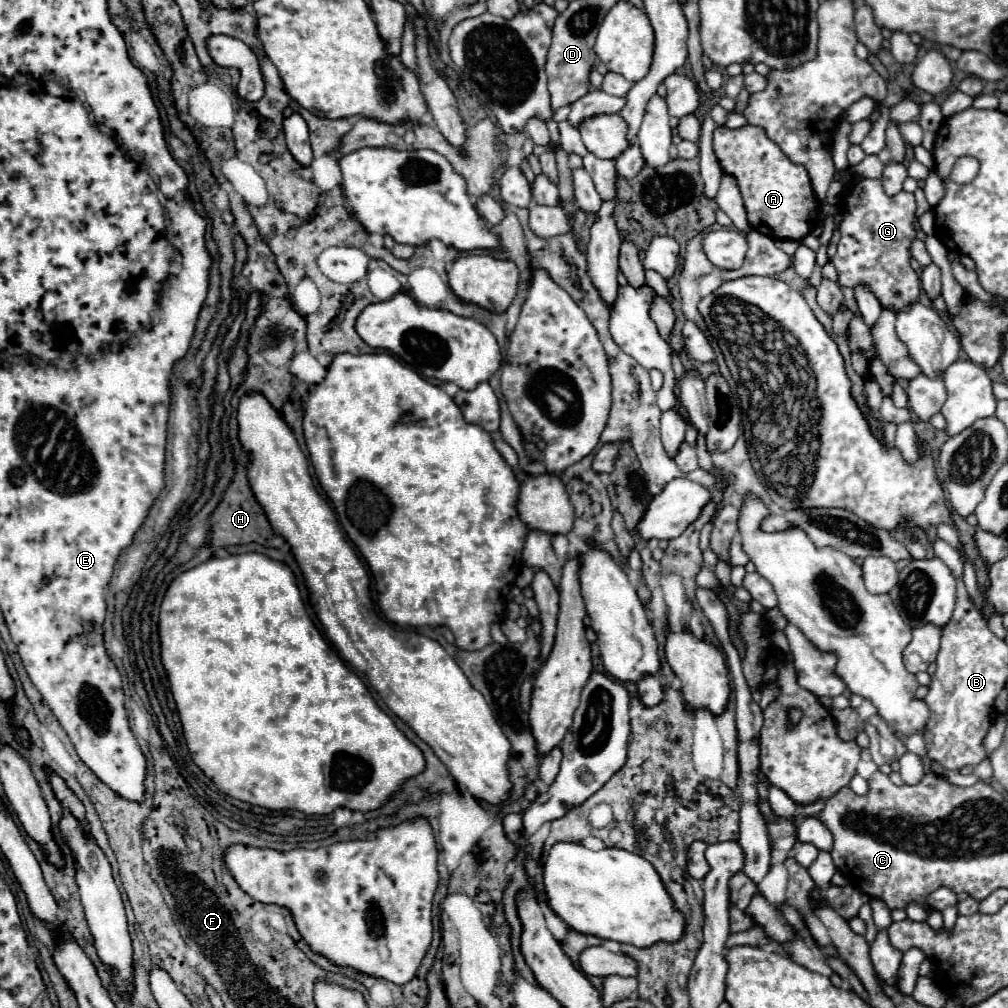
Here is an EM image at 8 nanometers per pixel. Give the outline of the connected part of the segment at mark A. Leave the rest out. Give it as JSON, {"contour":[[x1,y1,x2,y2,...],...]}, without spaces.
{"contour":[[745,124,737,130,715,128,713,150,725,174,737,180,753,230,773,240,803,240,819,224,819,206,807,170,791,164,781,148,767,138,763,128]]}

